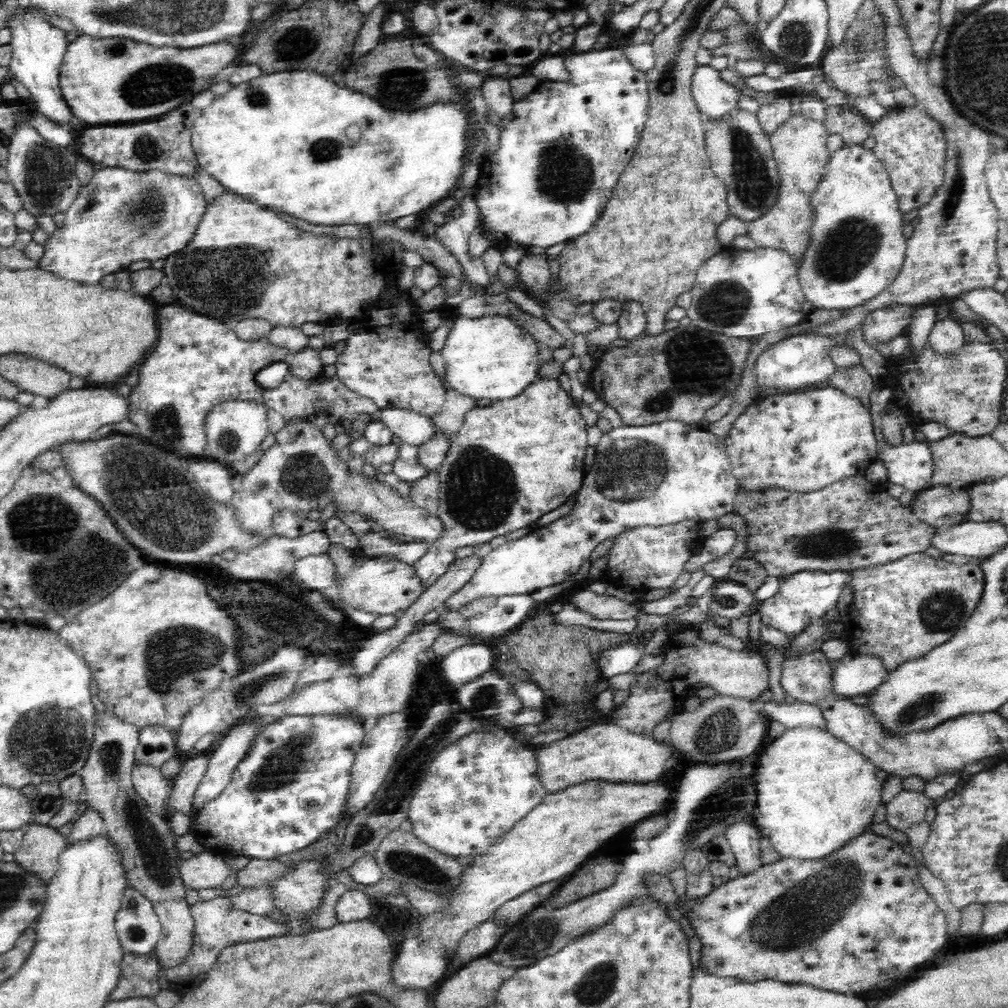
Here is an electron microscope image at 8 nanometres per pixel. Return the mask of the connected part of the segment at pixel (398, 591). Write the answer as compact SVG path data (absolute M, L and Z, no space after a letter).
M384 554L380 558L366 558L362 566L352 568L346 580L340 584L340 598L356 610L384 616L394 614L397 610L406 610L419 599L426 588L419 576L416 576L412 565L396 560L395 556Z

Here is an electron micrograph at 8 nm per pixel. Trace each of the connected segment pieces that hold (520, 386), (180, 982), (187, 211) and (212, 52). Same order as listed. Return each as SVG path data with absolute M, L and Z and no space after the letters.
M457 316L441 353L449 389L475 399L492 402L519 396L538 376L542 362L536 339L505 316L476 319Z
M224 894L216 896L212 900L197 901L191 905L191 913L193 934L192 941L189 942L188 956L180 964L173 965L172 968L163 968L163 965L160 965L157 973L160 975L160 988L172 990L181 997L204 980L224 948L272 936L288 935L284 925L273 922L270 917L244 912L236 908L229 897Z
M101 167L88 184L80 187L77 197L65 212L66 224L57 228L44 243L44 256L40 257L38 268L60 279L99 284L103 276L128 269L133 262L157 261L180 252L195 235L206 207L202 189L192 177L169 175L158 169L138 172L120 167Z
M78 35L76 40L68 43L63 64L60 66L60 90L72 114L86 124L96 126L140 123L156 118L156 116L162 116L178 108L182 103L190 103L197 93L210 88L210 84L220 70L226 68L234 60L240 59L241 53L240 48L236 48L234 44L227 41L194 48L176 48L153 47L119 36L96 38Z

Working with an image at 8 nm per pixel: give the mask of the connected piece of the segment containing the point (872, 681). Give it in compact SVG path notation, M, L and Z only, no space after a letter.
M850 650L835 667L832 678L832 689L839 695L855 698L860 694L868 694L874 688L878 688L884 682L886 676L888 676L888 670L884 668L881 658Z

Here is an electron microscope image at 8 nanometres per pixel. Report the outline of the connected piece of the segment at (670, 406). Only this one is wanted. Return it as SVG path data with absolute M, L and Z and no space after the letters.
M694 324L679 326L675 330L664 330L656 336L632 339L630 346L612 347L590 371L590 386L598 399L616 409L624 425L658 424L663 420L679 420L684 424L698 425L705 420L706 411L720 398L738 388L744 372L746 358L750 354L753 339L734 337L698 329Z

